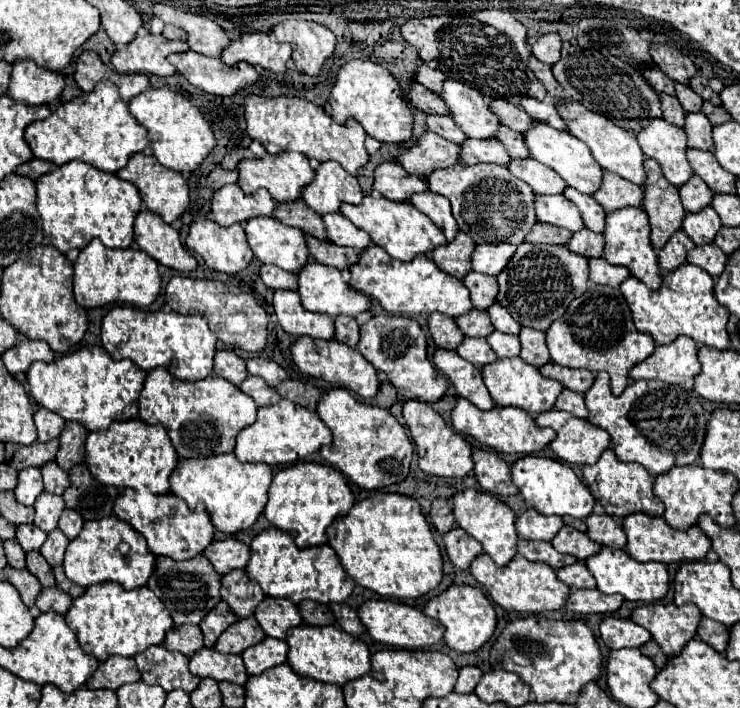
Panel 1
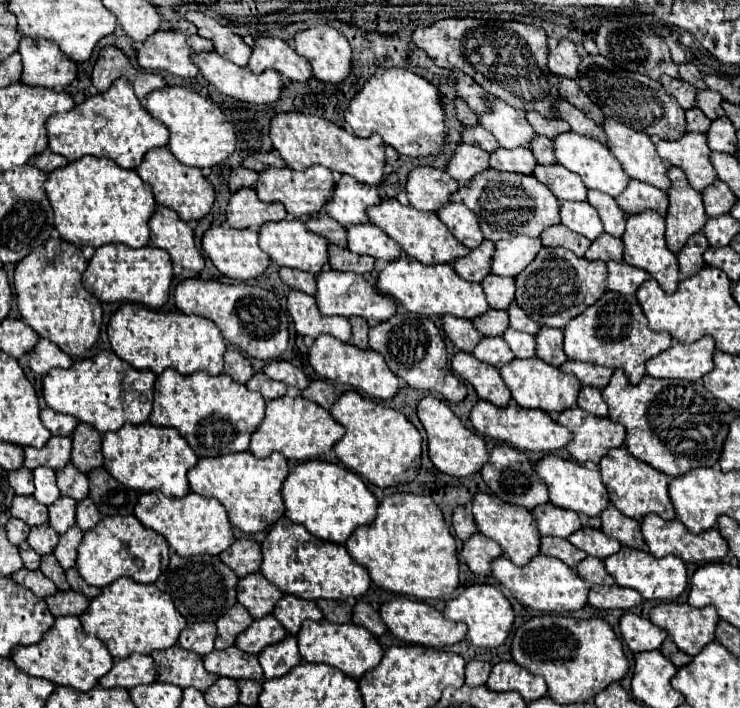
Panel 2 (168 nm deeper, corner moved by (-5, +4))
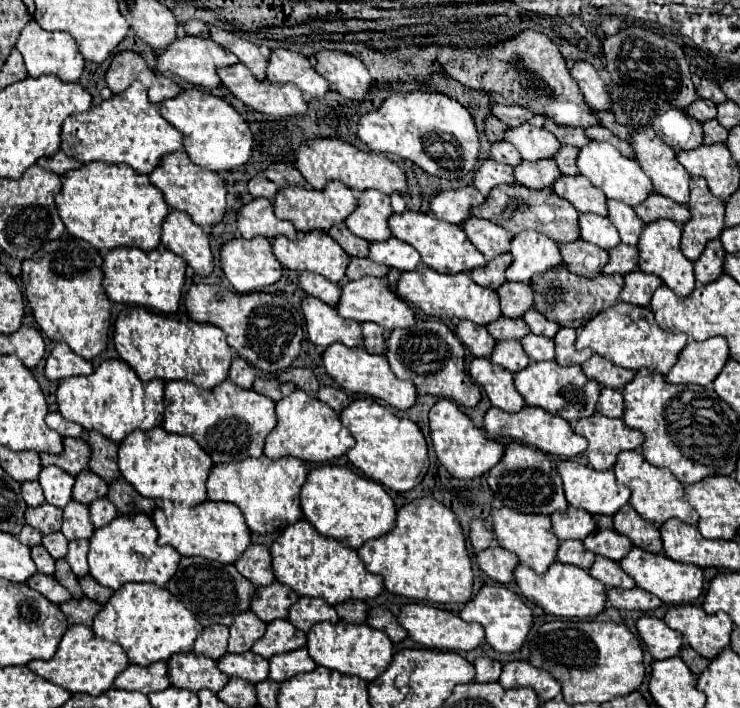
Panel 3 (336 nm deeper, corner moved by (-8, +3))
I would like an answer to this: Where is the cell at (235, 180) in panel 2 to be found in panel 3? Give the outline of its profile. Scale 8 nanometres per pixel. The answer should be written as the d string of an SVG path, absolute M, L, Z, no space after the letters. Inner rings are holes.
M258 174L258 176L254 176L254 178L248 182L248 190L250 190L250 194L252 194L254 198L262 196L262 198L274 200L274 196L276 196L276 192L278 192L280 188L278 188L276 184L272 184L264 174Z

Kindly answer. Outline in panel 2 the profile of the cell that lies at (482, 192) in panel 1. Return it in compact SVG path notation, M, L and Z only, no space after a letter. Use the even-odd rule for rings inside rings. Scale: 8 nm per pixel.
M481 171L473 183L459 187L451 197L455 203L465 203L481 223L481 233L489 241L509 239L513 235L539 237L549 225L559 223L559 201L557 197L539 183L533 175L517 175L509 171Z

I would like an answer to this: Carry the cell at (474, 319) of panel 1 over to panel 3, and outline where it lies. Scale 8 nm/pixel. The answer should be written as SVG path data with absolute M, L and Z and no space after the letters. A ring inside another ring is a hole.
M502 316L496 322L488 324L486 328L492 334L492 338L496 338L496 340L508 340L508 338L520 340L520 338L524 338L528 334L528 324L524 324L522 318L514 320L514 318Z

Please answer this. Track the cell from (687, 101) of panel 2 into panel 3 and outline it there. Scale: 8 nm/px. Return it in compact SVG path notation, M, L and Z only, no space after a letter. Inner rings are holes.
M698 98L694 104L690 104L690 106L686 108L686 112L688 112L688 116L692 116L692 118L696 118L698 122L704 124L704 122L716 118L716 104L714 104L712 100L702 100L702 98Z

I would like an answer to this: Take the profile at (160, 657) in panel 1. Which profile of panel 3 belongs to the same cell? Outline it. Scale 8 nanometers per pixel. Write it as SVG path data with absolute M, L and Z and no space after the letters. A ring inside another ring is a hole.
M176 654L168 660L168 674L170 674L170 680L176 688L186 688L186 690L192 690L192 692L198 692L198 690L212 690L212 692L220 692L226 682L230 680L224 672L218 670L218 664L216 660L208 658L208 656L202 656L202 654Z

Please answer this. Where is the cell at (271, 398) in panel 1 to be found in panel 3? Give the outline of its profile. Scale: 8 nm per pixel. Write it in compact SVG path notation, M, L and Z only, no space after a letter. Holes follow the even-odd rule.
M258 378L258 380L254 382L254 390L256 390L258 394L264 394L264 396L272 398L274 402L278 402L278 400L282 400L284 396L292 394L292 392L296 390L296 386L294 386L292 382L282 384L282 382L274 380L274 378Z

